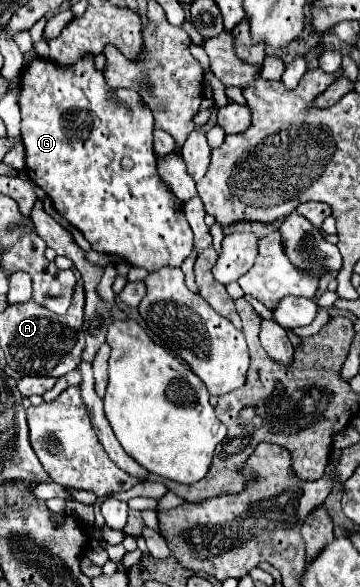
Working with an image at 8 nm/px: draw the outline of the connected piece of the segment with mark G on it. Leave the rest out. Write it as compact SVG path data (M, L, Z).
M86 53L72 65L58 65L48 57L30 61L20 77L18 105L22 113L22 139L26 149L26 175L52 199L54 209L66 217L94 247L94 251L122 255L150 273L162 265L180 267L192 253L192 229L184 215L174 211L174 195L166 191L156 171L152 151L152 113L134 89L116 89L120 103L108 99L110 87L94 67L94 55Z

